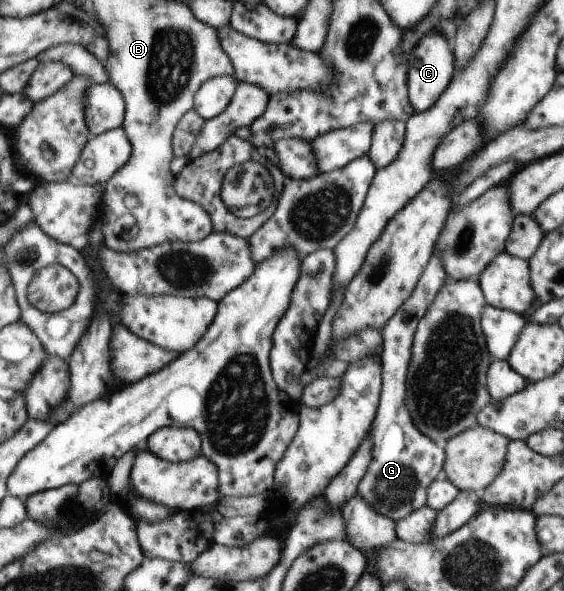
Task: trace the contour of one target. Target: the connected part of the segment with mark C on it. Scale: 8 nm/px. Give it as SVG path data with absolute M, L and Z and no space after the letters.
M434 30L420 40L420 44L412 50L412 54L408 54L406 58L407 64L407 92L411 106L414 106L414 112L421 114L424 110L428 110L430 106L436 104L436 100L440 98L440 94L444 94L444 90L448 88L450 80L452 80L452 72L454 72L454 58L452 52L444 40L441 32Z

